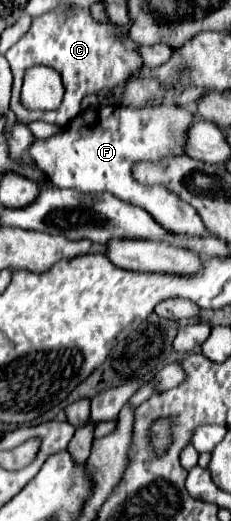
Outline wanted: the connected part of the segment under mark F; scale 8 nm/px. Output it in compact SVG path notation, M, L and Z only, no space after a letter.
M164 103L158 107L146 107L146 109L130 109L130 107L114 107L114 105L100 105L96 109L82 111L76 119L70 121L70 127L62 127L56 135L48 139L34 139L28 147L30 159L46 173L50 183L54 183L60 189L76 189L86 193L98 193L98 191L110 191L112 195L144 207L160 225L164 225L168 231L178 235L210 235L204 229L204 223L196 209L188 203L184 203L180 197L176 197L172 191L168 191L164 185L142 185L132 177L132 167L140 161L160 161L164 157L176 157L184 155L186 135L192 123L196 121L196 115L180 105Z

